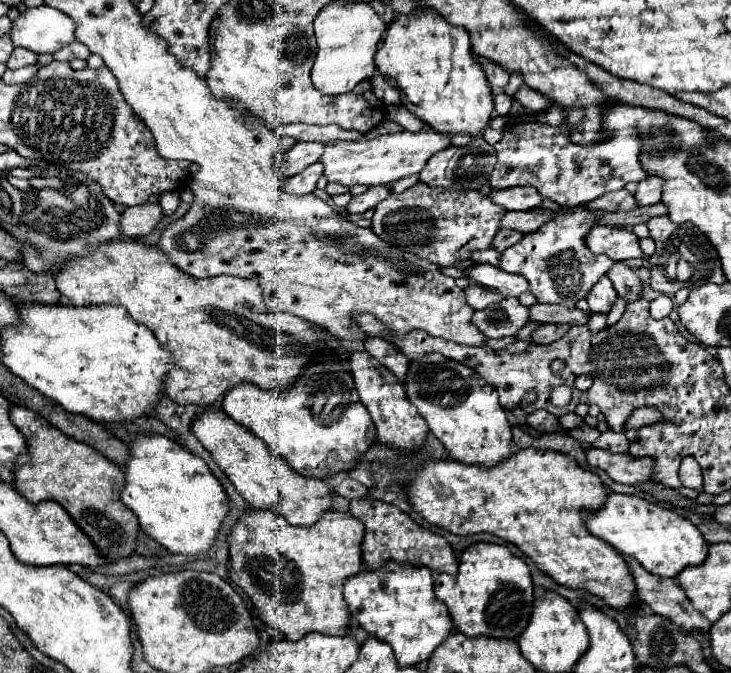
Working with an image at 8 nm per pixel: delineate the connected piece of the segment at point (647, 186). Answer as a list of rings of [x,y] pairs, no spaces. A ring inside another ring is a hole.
[[[648,176],[646,180],[642,180],[638,184],[638,190],[634,196],[640,206],[652,206],[652,204],[660,202],[662,188],[664,188],[664,180],[660,180],[658,176]]]

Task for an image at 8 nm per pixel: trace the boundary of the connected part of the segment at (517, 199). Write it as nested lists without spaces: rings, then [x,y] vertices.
[[[524,186],[490,190],[486,194],[506,210],[532,210],[544,202],[544,198],[540,196],[540,192],[536,192],[536,188],[524,188]]]

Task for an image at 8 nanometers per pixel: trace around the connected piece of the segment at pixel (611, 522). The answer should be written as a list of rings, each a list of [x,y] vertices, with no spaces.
[[[610,492],[598,510],[580,512],[594,536],[614,546],[620,554],[634,556],[648,572],[656,576],[674,578],[682,568],[698,566],[708,556],[708,544],[690,520],[634,494]]]

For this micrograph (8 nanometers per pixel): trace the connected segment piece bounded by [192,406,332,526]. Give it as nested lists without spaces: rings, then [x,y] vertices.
[[[208,406],[200,412],[200,420],[192,424],[196,438],[202,446],[212,454],[214,462],[220,470],[230,478],[240,496],[254,510],[272,510],[284,516],[290,524],[310,526],[314,524],[322,512],[330,510],[330,488],[320,478],[308,478],[294,472],[284,458],[272,456],[268,446],[248,432],[244,426],[236,424],[228,414],[224,414],[218,406]]]

